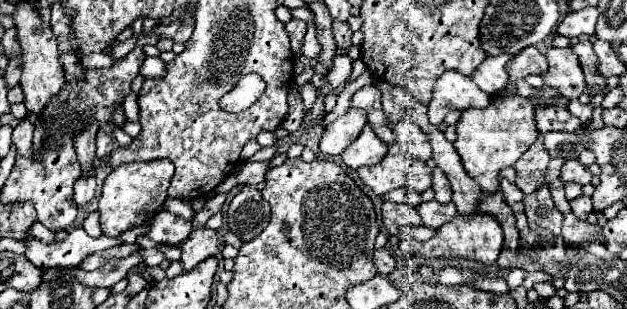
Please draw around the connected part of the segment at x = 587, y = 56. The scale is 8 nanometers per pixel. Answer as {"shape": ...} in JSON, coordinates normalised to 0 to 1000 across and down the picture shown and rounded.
{"shape":[[[928,129],[922,142],[912,149],[915,175],[922,181],[922,201],[931,227],[931,246],[935,246],[935,265],[947,272],[944,291],[963,291],[967,285],[967,252],[960,252],[954,233],[951,233],[951,175],[944,162],[944,136],[941,129]]]}

